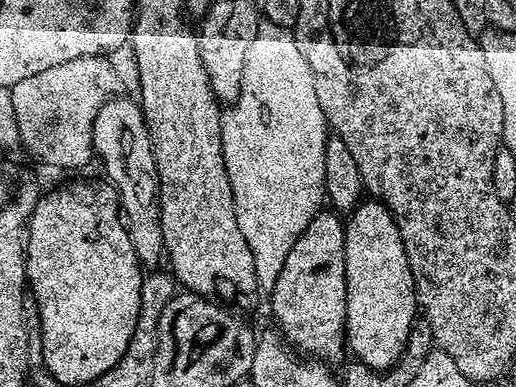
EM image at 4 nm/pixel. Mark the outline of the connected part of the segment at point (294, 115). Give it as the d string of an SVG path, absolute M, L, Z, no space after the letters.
M271 23L261 24L258 35L250 43L246 51L246 67L242 71L242 87L236 101L231 102L232 109L223 114L220 130L222 131L222 155L226 163L226 175L230 179L230 187L234 195L234 211L238 219L238 228L242 231L242 239L250 247L250 255L254 255L254 271L256 272L256 284L261 290L270 291L274 283L278 283L278 275L282 271L282 263L286 263L286 255L290 255L290 247L298 243L298 235L306 231L306 223L314 219L314 215L321 212L326 201L324 191L324 172L326 171L326 143L330 136L328 120L324 117L322 107L318 107L318 94L314 92L314 75L310 71L310 63L306 63L306 55L298 51L298 43L295 36L287 28Z

